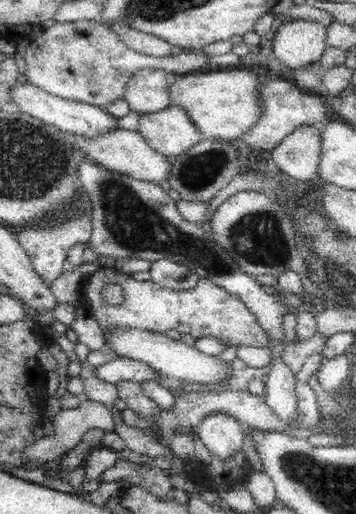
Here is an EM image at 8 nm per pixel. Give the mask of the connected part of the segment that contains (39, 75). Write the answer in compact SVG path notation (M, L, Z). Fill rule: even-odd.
M74 21L73 23L55 22L52 27L44 29L38 36L33 36L29 45L25 48L25 67L27 68L27 81L38 87L45 93L67 101L78 101L106 109L115 103L117 99L125 98L125 87L129 86L131 79L142 70L157 70L175 75L186 74L207 67L207 55L186 54L183 50L177 50L169 57L145 56L137 53L134 49L128 48L119 38L115 31L105 27L101 21Z

